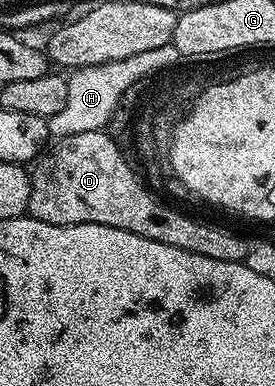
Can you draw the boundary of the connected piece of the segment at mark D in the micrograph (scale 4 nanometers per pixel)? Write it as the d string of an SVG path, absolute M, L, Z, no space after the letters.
M105 129L57 139L36 160L37 168L32 168L28 214L39 221L64 227L76 223L111 225L163 245L175 245L175 249L187 249L187 253L215 257L215 261L240 263L244 260L247 243L235 232L216 227L213 223L204 223L201 219L192 219L168 207L163 200L156 199L148 191L150 188L143 182L142 176L133 172L132 165L125 160L117 143L120 142Z

